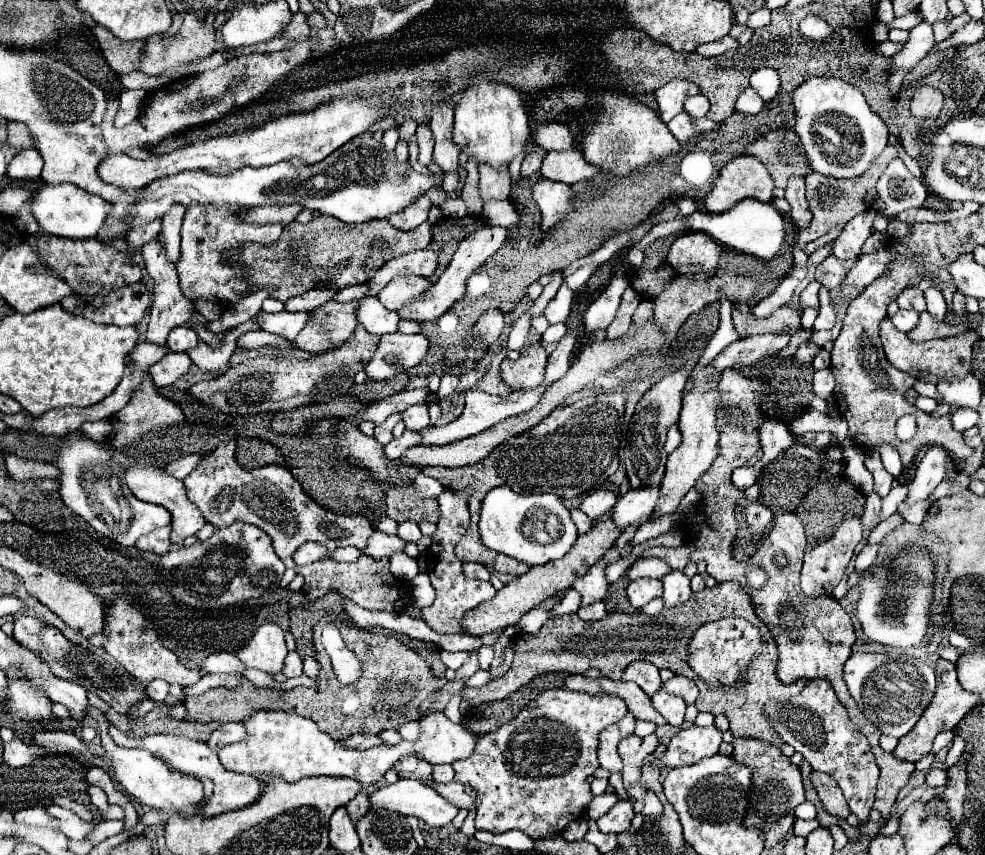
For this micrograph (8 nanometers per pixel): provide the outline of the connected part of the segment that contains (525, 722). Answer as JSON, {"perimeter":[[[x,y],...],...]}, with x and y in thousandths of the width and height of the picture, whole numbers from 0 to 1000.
{"perimeter":[[[575,805],[554,807],[544,819],[540,819],[520,844],[508,849],[504,856],[491,858],[481,882],[473,889],[465,889],[459,894],[463,915],[475,917],[485,926],[485,945],[483,945],[483,968],[495,971],[499,975],[510,975],[516,971],[530,971],[538,980],[556,980],[571,973],[581,959],[593,954],[601,926],[595,915],[607,898],[607,858],[625,847],[629,840],[638,835],[638,828],[631,816],[609,812],[599,814],[593,809],[579,809]]]}

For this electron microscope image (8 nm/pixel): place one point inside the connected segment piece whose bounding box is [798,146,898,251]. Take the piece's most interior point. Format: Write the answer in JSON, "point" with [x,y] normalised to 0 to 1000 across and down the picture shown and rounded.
{"point":[846,236]}

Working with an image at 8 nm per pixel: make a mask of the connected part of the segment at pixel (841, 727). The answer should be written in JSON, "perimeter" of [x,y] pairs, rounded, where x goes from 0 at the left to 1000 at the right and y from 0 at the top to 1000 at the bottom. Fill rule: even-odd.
{"perimeter":[[[839,793],[820,795],[816,807],[808,812],[808,816],[796,821],[796,826],[794,821],[782,816],[778,821],[776,835],[784,844],[784,851],[788,851],[788,858],[792,858],[794,868],[812,880],[826,901],[839,903],[851,915],[863,943],[863,950],[871,957],[873,968],[877,968],[889,929],[891,894],[887,889],[887,882],[883,880],[879,861],[863,842],[859,826],[849,816],[845,800]]]}

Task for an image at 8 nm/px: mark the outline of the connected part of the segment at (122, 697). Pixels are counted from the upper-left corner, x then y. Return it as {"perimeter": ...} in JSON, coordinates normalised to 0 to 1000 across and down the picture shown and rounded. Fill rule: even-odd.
{"perimeter":[[[16,720],[14,746],[20,753],[35,760],[37,765],[41,765],[41,770],[45,770],[45,774],[51,779],[53,788],[85,802],[87,807],[95,809],[99,816],[104,816],[108,823],[112,823],[122,835],[130,835],[132,826],[136,826],[144,816],[150,816],[148,800],[140,800],[130,786],[118,784],[118,774],[114,770],[110,770],[110,767],[104,770],[102,765],[97,765],[93,760],[73,753],[69,746],[65,746],[65,742],[59,735],[45,730],[35,720]]]}

